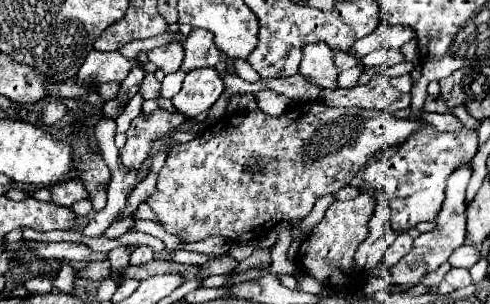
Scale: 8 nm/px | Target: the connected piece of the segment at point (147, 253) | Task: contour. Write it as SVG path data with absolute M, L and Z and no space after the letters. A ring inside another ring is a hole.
M139 246L139 248L135 248L133 252L131 252L131 262L133 264L143 264L143 262L149 262L149 260L153 260L153 250L151 248L147 248L147 246Z

